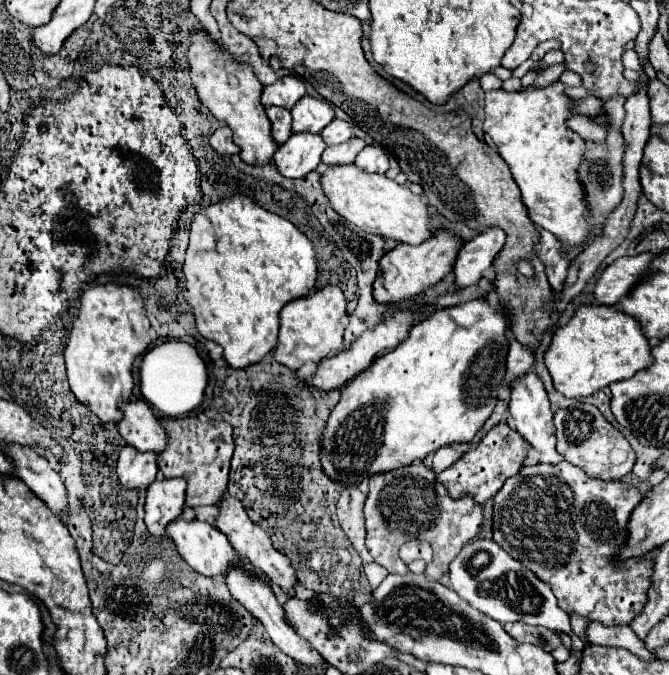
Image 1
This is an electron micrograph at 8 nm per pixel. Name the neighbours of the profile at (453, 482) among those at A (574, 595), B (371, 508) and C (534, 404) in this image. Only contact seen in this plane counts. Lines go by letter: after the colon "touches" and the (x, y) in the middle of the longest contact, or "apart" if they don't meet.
A: touches (506, 479)
B: touches (455, 498)
C: touches (522, 437)

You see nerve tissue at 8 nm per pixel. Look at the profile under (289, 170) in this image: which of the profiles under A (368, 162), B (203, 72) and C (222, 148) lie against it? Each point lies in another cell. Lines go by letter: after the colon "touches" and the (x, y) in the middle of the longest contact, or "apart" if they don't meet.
A: apart
B: touches (273, 154)
C: apart

